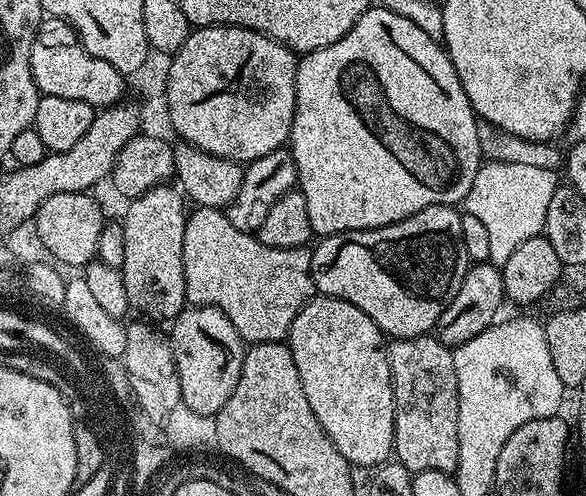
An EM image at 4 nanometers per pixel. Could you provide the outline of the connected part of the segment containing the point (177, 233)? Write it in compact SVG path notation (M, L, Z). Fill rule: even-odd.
M172 184L156 185L151 191L132 198L125 209L121 221L123 227L124 254L121 264L123 283L127 287L127 299L134 310L138 309L142 318L153 323L172 322L186 308L185 272L183 271L183 231L187 208L185 201L172 189Z

